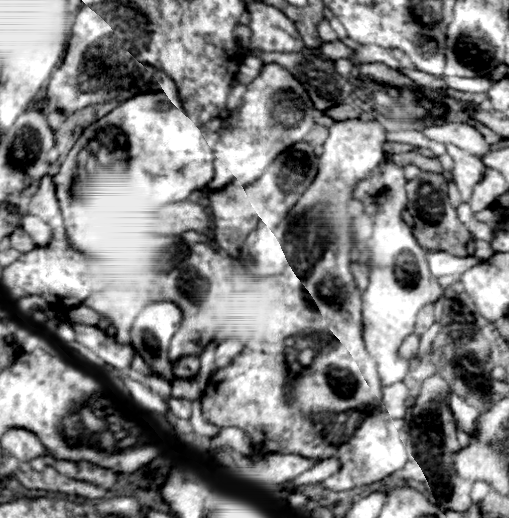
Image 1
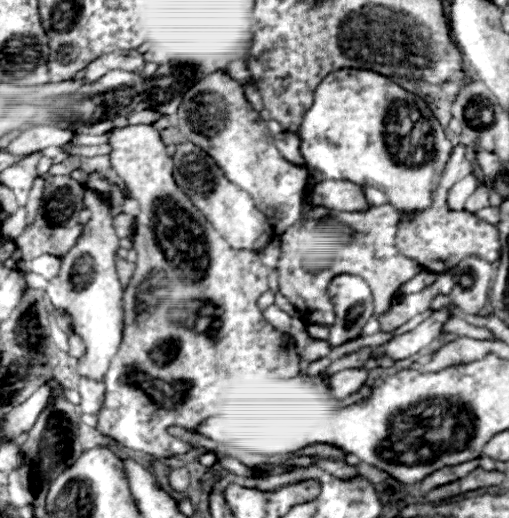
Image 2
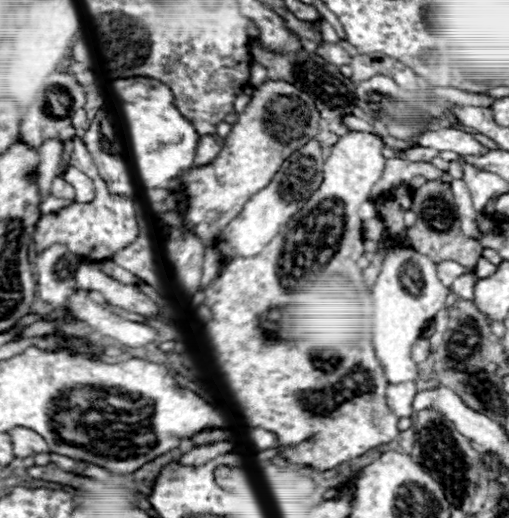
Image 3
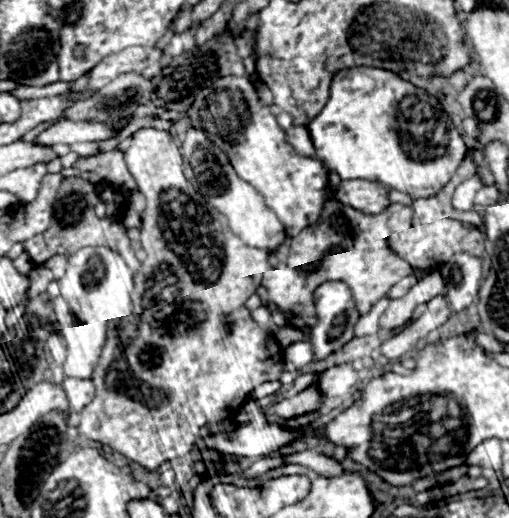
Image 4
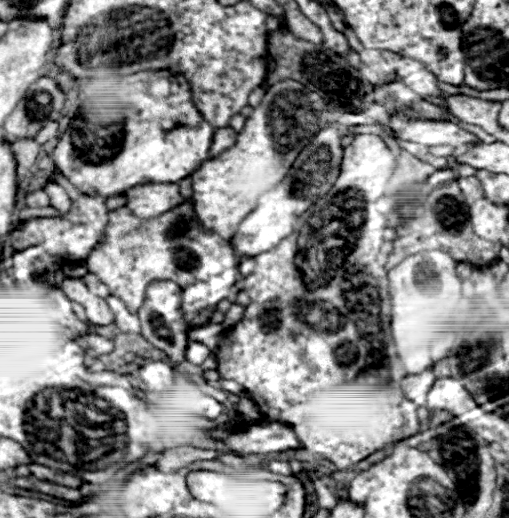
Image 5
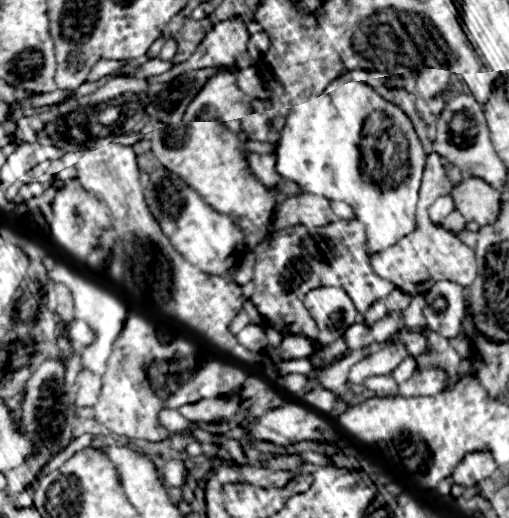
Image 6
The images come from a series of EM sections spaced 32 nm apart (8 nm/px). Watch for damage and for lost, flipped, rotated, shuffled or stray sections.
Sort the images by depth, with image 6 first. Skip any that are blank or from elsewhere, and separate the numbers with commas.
6, 1, 2, 3, 4, 5

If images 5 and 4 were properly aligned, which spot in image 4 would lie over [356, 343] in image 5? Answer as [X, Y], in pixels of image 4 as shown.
[140, 346]

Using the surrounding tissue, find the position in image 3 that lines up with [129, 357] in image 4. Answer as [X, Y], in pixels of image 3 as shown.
[349, 360]

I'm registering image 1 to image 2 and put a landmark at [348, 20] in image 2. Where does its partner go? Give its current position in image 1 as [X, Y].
[143, 16]

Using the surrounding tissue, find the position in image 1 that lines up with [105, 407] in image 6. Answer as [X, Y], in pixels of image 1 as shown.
[396, 451]

